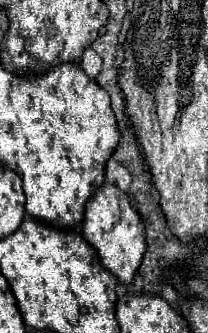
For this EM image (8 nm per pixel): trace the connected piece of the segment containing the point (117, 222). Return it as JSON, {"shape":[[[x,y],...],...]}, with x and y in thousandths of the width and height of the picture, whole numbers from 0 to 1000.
{"shape":[[[500,553],[413,613],[394,709],[404,721],[423,721],[423,733],[452,739],[481,793],[500,793],[500,805],[519,805],[519,817],[538,817],[587,859],[644,847],[654,811],[702,751],[702,721],[692,721],[692,673],[663,637],[635,625],[606,577],[567,571],[558,559]]]}

